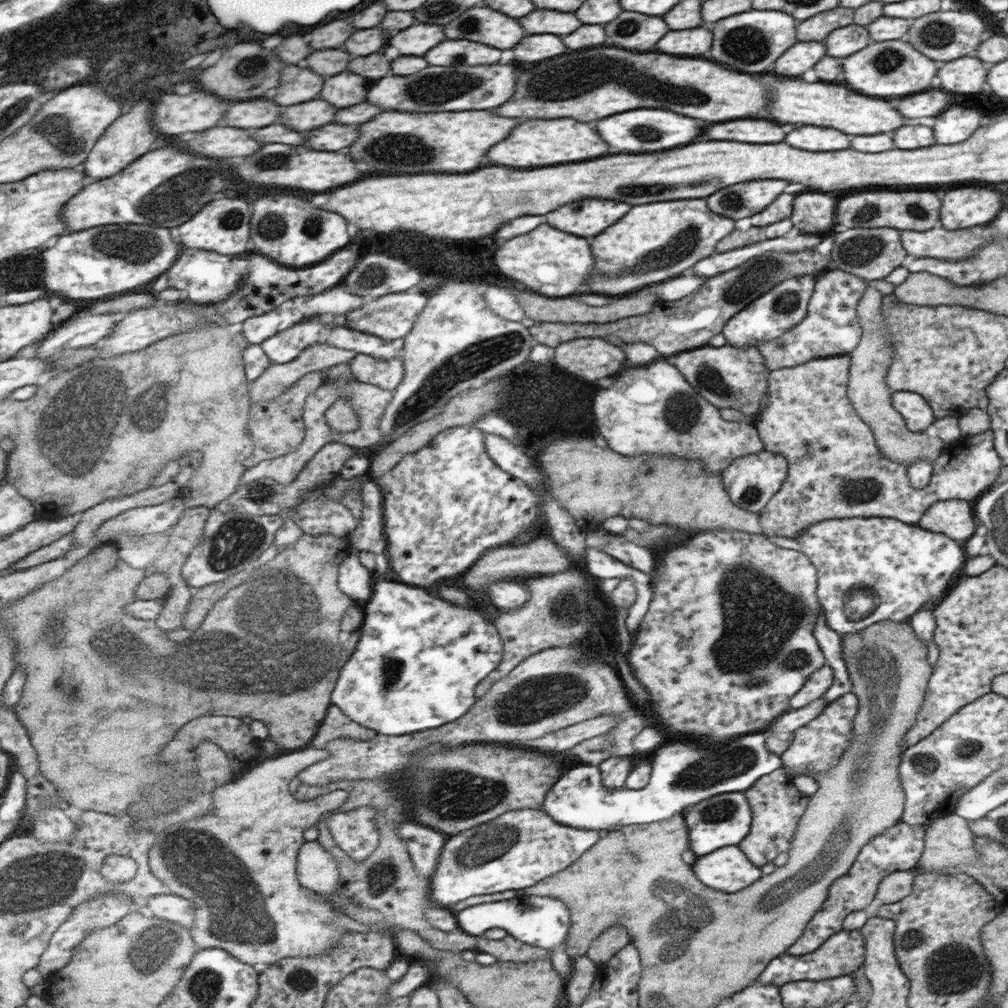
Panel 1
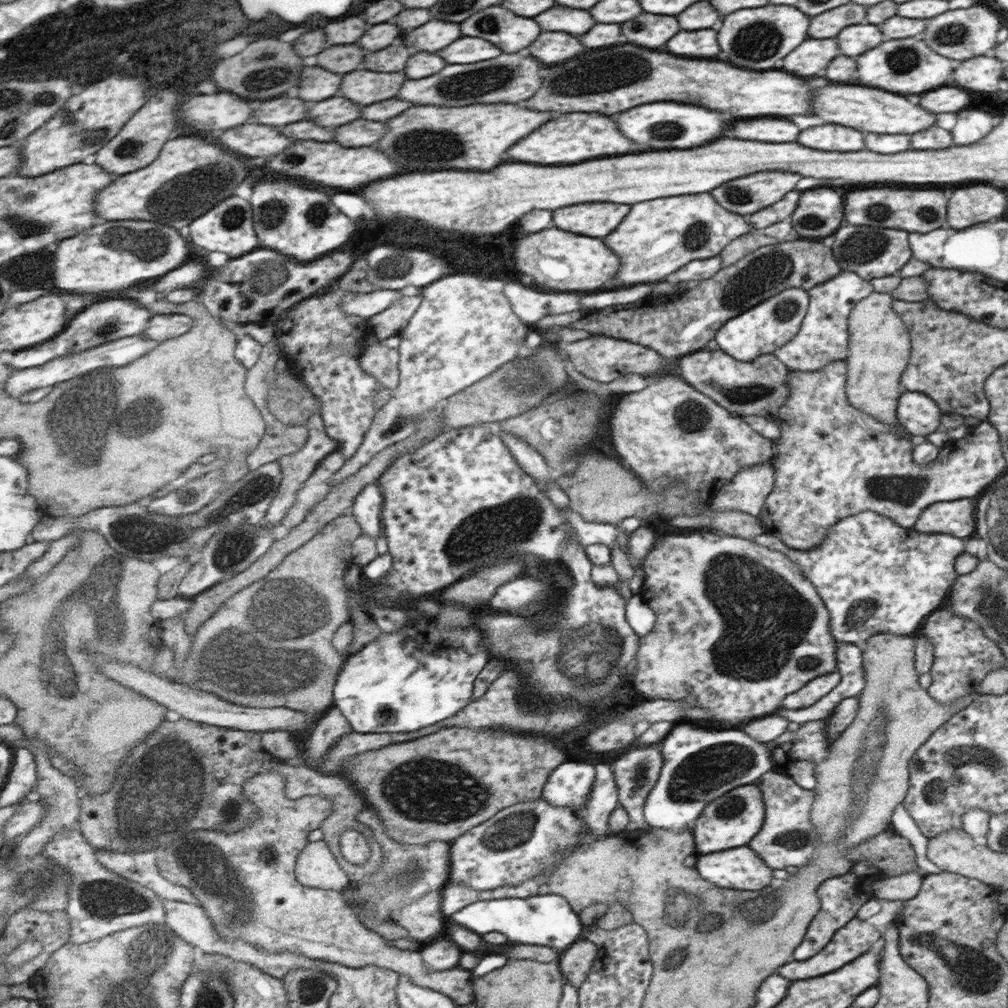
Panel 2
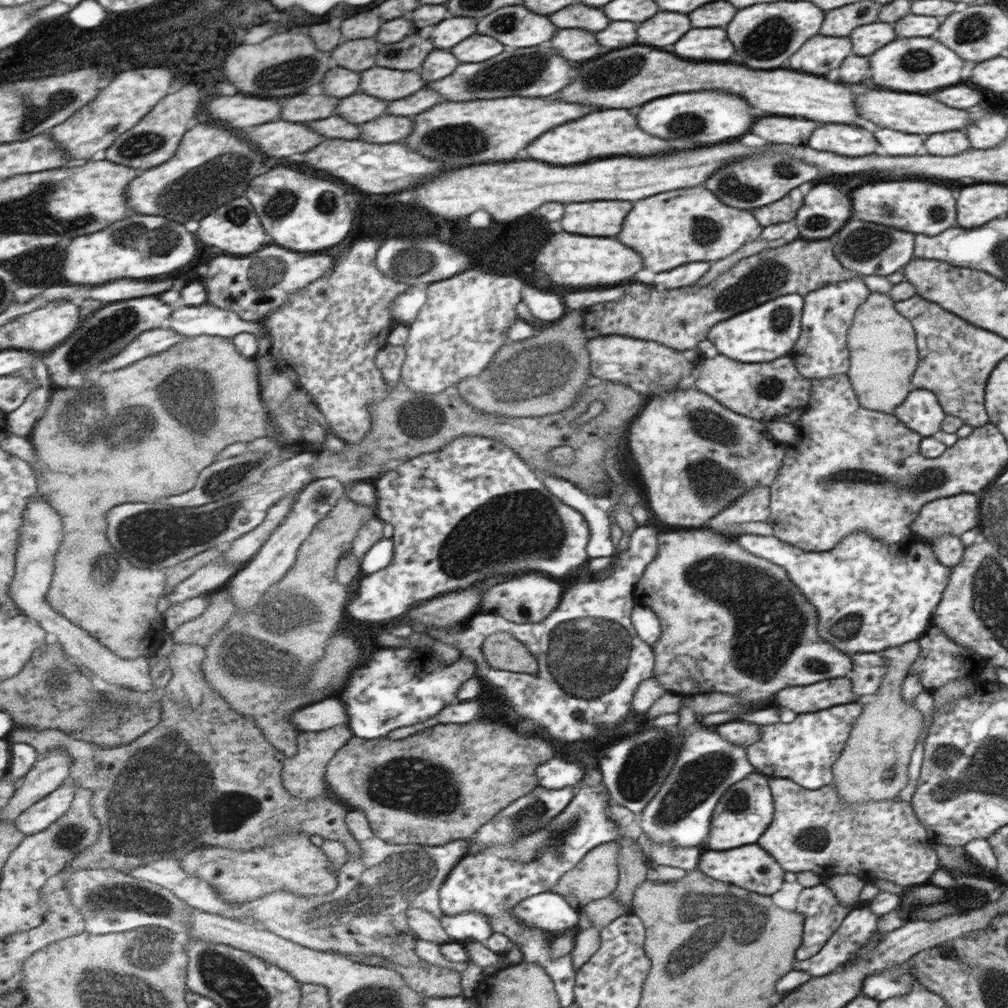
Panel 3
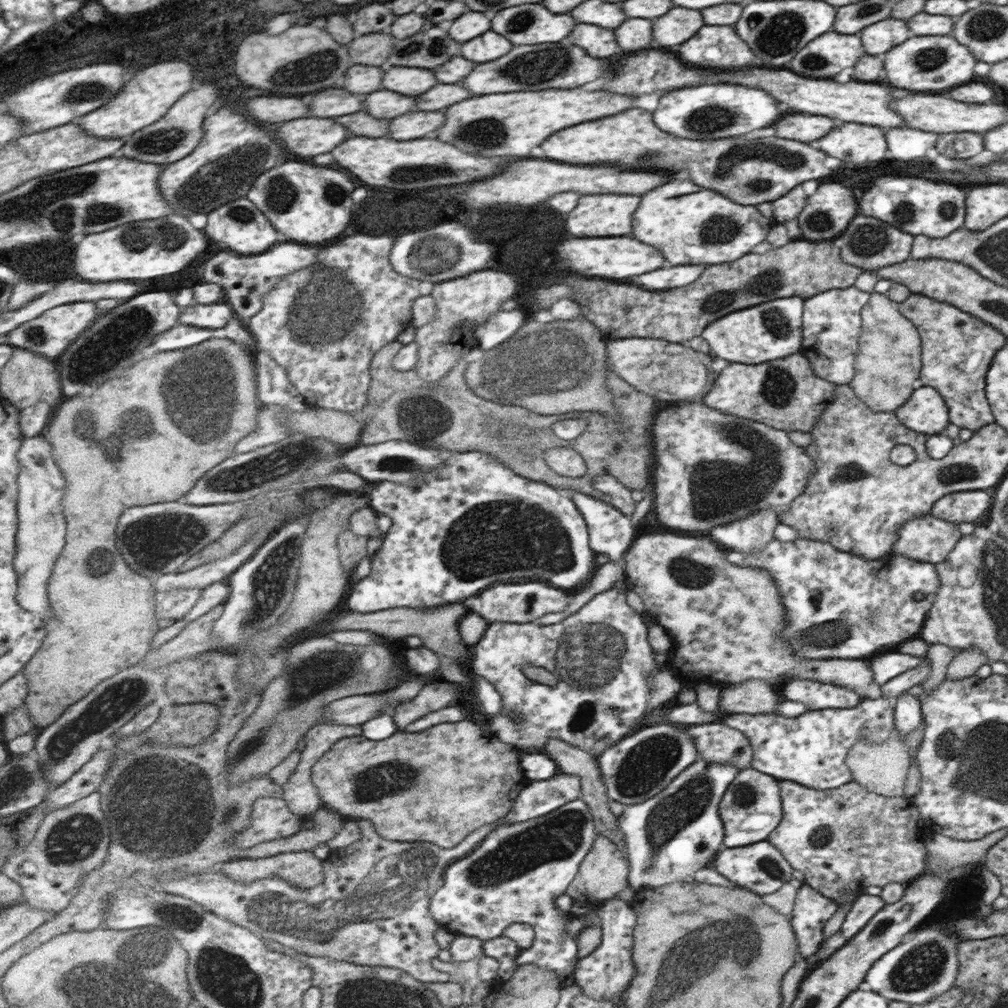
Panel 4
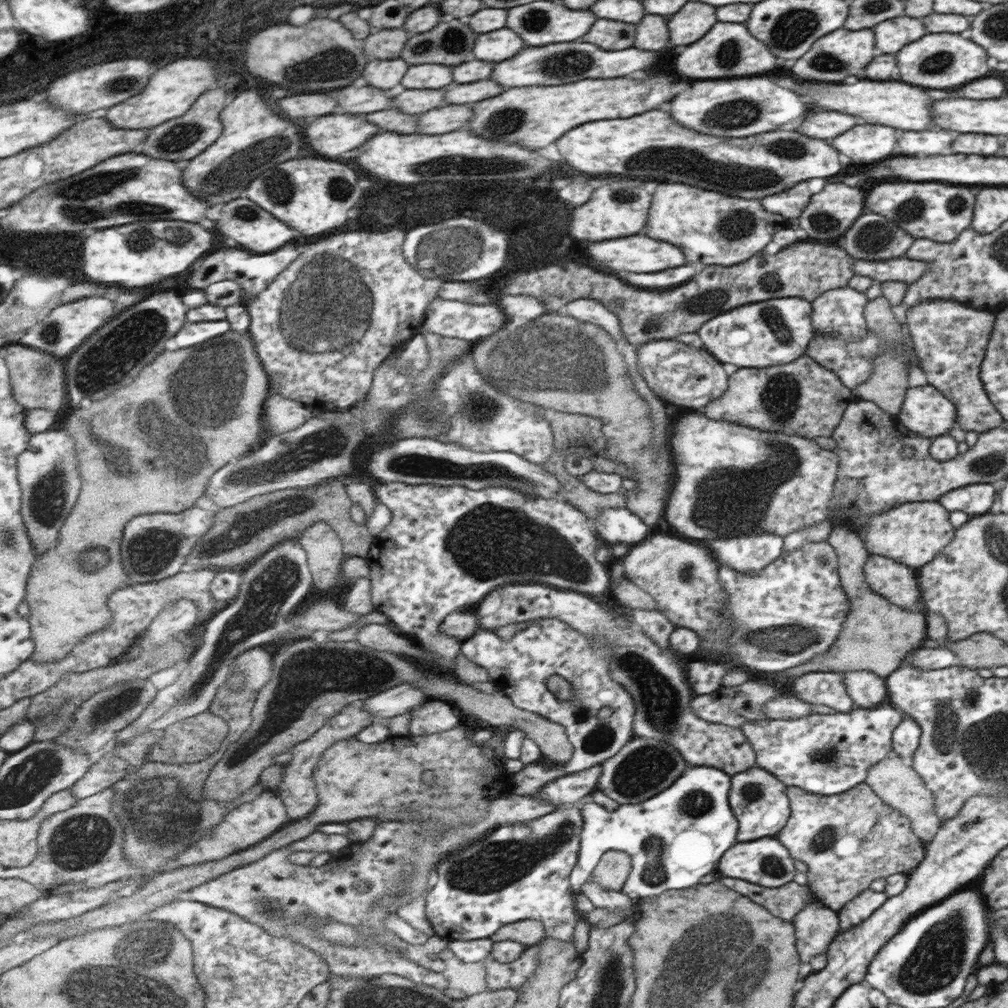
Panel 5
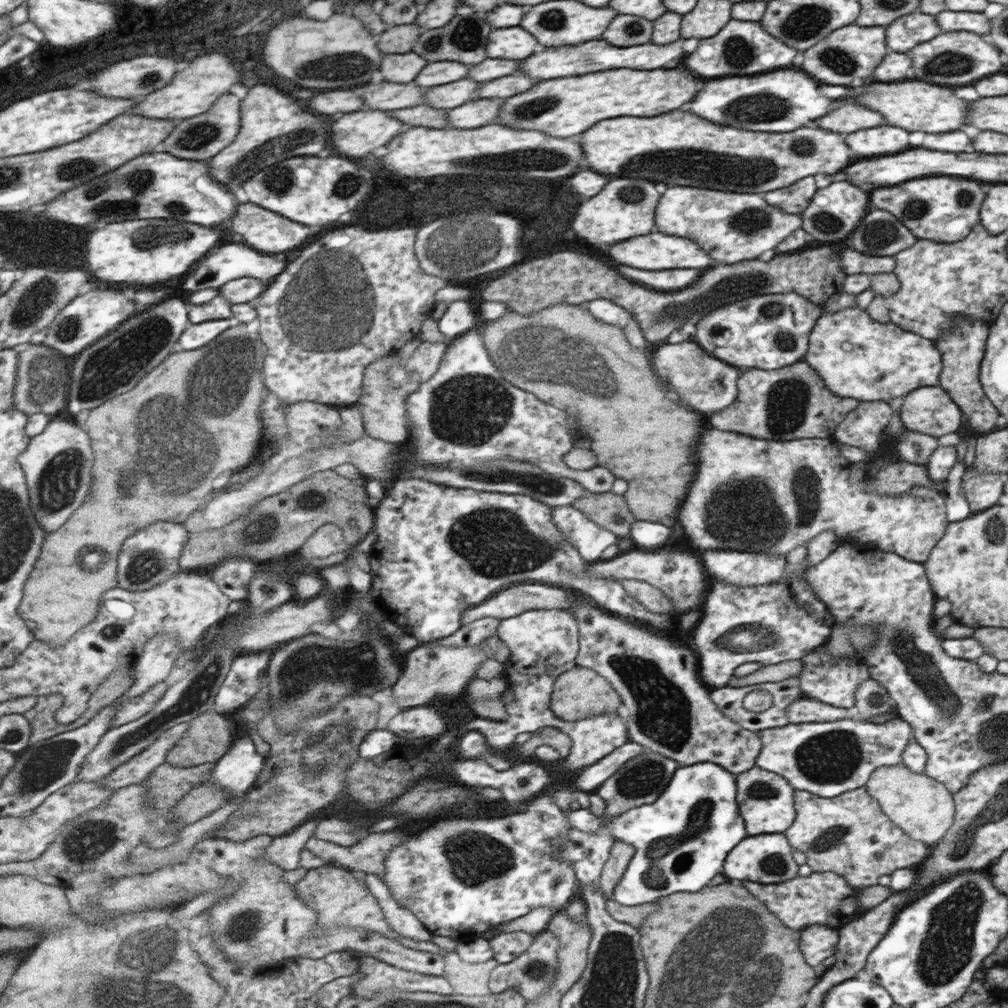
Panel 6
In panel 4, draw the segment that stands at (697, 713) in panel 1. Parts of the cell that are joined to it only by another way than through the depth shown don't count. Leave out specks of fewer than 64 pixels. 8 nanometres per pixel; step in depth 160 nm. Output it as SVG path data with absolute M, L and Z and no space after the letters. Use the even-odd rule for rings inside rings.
M647 534L647 536L639 536L632 541L630 547L626 550L623 560L625 561L624 578L625 588L631 592L638 593L638 595L645 603L645 613L649 615L653 623L661 627L668 637L671 639L672 648L667 653L668 665L664 670L668 670L671 674L676 675L679 679L688 677L690 684L696 684L696 687L701 687L703 684L718 685L729 684L737 687L745 683L747 680L758 679L766 682L769 686L783 686L789 681L794 679L815 680L823 682L824 684L838 685L841 688L850 689L851 692L862 692L861 698L863 698L865 690L869 685L874 682L874 672L869 667L867 660L865 659L809 659L801 658L794 653L794 646L787 644L785 639L782 639L779 634L785 627L786 610L782 605L782 597L779 596L778 588L775 586L774 580L768 575L765 569L748 566L735 566L730 561L725 560L725 552L717 546L717 543L713 544L711 538L703 538L703 536L675 536L675 534Z

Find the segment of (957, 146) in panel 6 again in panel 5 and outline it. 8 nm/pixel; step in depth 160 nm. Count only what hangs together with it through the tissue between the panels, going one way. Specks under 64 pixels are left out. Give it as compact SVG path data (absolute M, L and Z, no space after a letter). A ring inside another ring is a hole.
M923 130L923 132L903 132L899 136L899 148L891 156L933 156L939 150L947 148L953 138L959 134L949 130Z

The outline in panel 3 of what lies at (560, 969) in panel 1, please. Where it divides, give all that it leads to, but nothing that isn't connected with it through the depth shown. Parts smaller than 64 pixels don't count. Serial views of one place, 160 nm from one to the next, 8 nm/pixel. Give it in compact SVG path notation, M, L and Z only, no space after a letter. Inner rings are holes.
M551 891L530 896L518 902L514 920L526 928L542 928L555 937L576 930L578 910L571 908L563 897ZM475 911L462 912L455 916L442 914L438 921L449 938L455 942L482 941L492 933L488 916Z

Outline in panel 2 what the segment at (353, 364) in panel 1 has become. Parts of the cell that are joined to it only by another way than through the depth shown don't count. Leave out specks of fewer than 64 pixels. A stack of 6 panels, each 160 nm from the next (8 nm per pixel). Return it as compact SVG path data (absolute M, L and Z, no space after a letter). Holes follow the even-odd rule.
M382 341L364 348L360 356L363 370L377 377L383 387L395 390L400 383L400 352Z

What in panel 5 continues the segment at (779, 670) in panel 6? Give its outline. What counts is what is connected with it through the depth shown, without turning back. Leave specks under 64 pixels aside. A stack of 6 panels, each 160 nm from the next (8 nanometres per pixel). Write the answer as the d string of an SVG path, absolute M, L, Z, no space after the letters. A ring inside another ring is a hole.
M837 527L829 532L826 541L837 555L838 579L849 599L849 611L845 614L845 621L843 621L843 625L839 629L839 635L835 639L835 644L827 649L827 653L815 655L813 659L808 660L805 664L797 664L793 668L787 668L777 673L753 672L753 680L763 678L764 680L770 679L772 681L777 680L779 677L795 679L811 672L837 672L845 674L846 672L859 671L871 672L876 676L885 678L893 673L893 670L900 664L900 660L905 658L913 647L929 648L931 646L931 642L925 640L926 623L923 613L909 613L899 610L897 606L891 604L885 597L873 593L864 581L863 565L867 560L868 552L863 546L862 541L857 537L857 534L849 527Z

